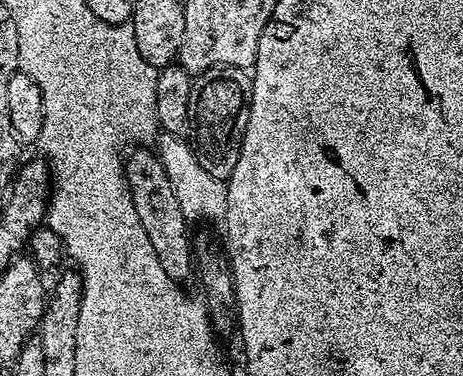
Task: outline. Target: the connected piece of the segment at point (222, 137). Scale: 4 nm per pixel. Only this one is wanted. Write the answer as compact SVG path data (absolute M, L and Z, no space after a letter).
M214 66L193 79L190 92L192 145L209 175L223 180L232 176L248 128L253 91L253 77L240 66Z

